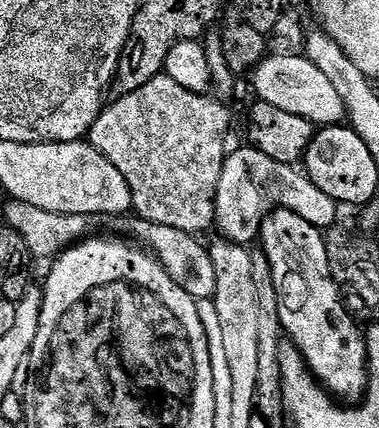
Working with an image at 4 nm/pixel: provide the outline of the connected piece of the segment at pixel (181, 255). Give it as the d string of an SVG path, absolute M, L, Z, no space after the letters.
M135 215L121 216L118 224L120 224L121 231L125 233L121 234L151 253L157 261L162 263L167 274L192 298L211 300L215 296L217 279L214 263L210 259L209 248L206 245L203 246L195 234L180 231L176 227L163 226L162 223L150 223Z

